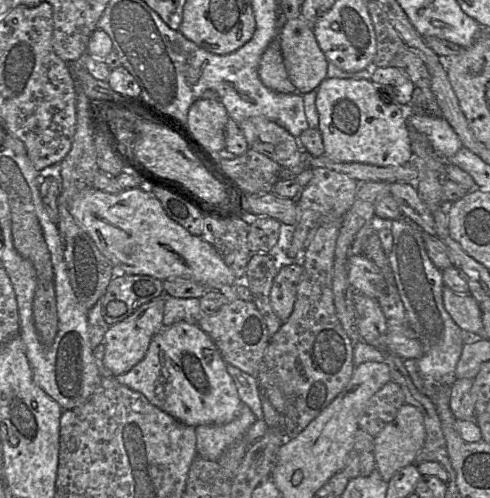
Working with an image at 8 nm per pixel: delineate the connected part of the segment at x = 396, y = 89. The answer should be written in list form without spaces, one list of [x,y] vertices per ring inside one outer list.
[[[373,67],[371,80],[379,85],[384,85],[390,99],[393,93],[395,100],[402,107],[407,107],[412,99],[415,90],[414,83],[409,77],[399,68],[389,67]]]

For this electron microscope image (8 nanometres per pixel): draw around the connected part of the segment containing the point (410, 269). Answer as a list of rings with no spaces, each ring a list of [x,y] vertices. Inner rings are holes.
[[[405,217],[390,221],[389,226],[393,235],[393,246],[388,254],[389,264],[405,308],[406,324],[416,333],[422,346],[423,353],[417,365],[424,381],[424,394],[432,399],[436,383],[452,386],[456,380],[456,365],[468,333],[455,323],[444,307],[442,271],[427,254],[424,231]]]

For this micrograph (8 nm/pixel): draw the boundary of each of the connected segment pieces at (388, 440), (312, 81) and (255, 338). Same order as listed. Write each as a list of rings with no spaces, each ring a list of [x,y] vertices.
[[[404,403],[394,420],[374,437],[376,469],[385,482],[402,468],[413,464],[425,441],[422,413],[414,406]]]
[[[302,16],[287,20],[278,34],[288,76],[300,94],[311,92],[327,78],[328,60],[314,35],[313,25]]]
[[[240,299],[228,301],[214,314],[203,314],[197,325],[213,341],[225,363],[231,364],[253,378],[257,378],[263,366],[263,357],[270,336],[266,323],[254,302]]]

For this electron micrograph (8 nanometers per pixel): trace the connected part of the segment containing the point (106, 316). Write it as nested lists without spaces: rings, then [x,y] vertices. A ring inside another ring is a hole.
[[[148,275],[113,277],[101,297],[103,319],[112,326],[162,293],[162,281]]]

